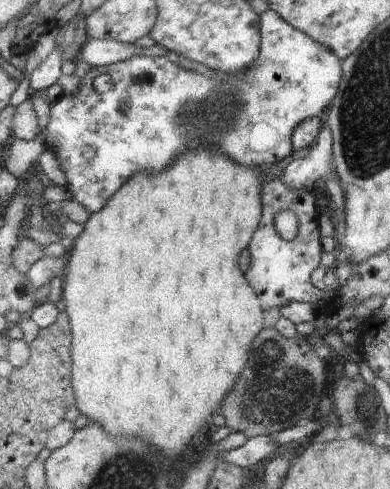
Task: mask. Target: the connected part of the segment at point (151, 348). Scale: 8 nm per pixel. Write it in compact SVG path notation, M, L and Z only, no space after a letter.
M190 149L188 153L182 153L174 161L174 165L162 173L138 173L136 177L132 177L106 205L106 209L91 215L80 237L74 238L63 299L66 300L66 311L70 314L74 332L73 370L77 407L90 421L106 427L112 437L120 437L126 433L142 435L146 437L146 441L162 447L172 459L176 459L204 426L212 426L212 416L219 413L222 399L228 397L228 393L248 365L254 341L266 329L261 297L256 293L247 274L240 269L240 255L246 251L246 247L251 247L255 233L262 223L264 185L259 168L236 163L222 149Z

